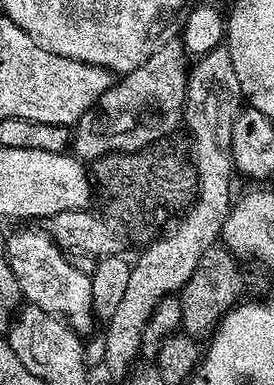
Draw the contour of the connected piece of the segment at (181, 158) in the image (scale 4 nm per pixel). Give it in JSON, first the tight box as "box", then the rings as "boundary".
{"box":[94,136,198,244],"boundary":[[[169,136],[138,152],[107,154],[94,163],[95,181],[98,186],[100,181],[101,188],[109,194],[107,213],[116,214],[117,223],[125,222],[133,240],[139,244],[159,238],[165,227],[192,205],[198,193],[196,166],[192,163],[190,146],[181,138]]]}

